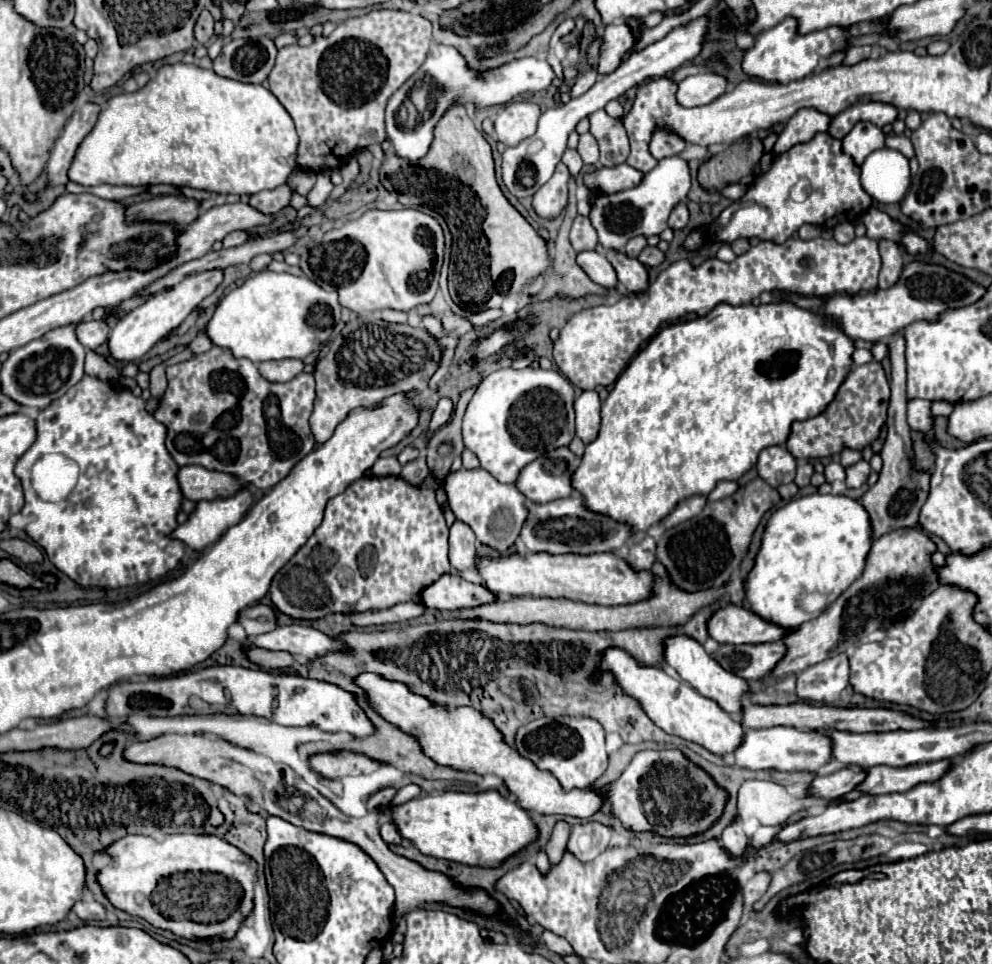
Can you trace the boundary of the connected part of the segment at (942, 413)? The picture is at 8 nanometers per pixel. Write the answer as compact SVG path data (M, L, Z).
M933 401L931 403L933 416L948 417L951 411L953 411L953 403L947 403L947 401Z

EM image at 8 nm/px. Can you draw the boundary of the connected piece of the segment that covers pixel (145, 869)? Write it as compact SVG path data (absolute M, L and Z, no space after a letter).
M127 835L123 839L119 839L117 843L113 843L109 847L109 853L113 857L111 865L101 869L99 871L99 883L105 891L105 895L109 897L109 901L117 907L117 909L123 909L135 917L141 917L145 919L147 923L151 923L153 927L157 929L165 929L165 931L171 931L183 939L189 939L189 941L207 941L207 939L233 939L235 933L239 931L241 923L245 921L245 917L253 911L253 897L255 897L255 873L257 873L257 863L245 855L241 849L237 849L235 845L215 837L215 835L167 835L161 843L153 841L151 837L145 837L145 835Z

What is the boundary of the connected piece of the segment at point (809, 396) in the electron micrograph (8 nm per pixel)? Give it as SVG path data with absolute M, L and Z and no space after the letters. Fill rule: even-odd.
M789 301L767 303L767 305L737 305L737 307L721 303L713 311L709 311L705 317L667 325L661 329L661 333L657 333L647 343L645 349L637 353L637 357L629 363L629 367L617 379L609 397L603 401L599 435L591 445L585 447L581 465L577 467L573 475L573 489L583 493L585 505L591 511L605 513L617 521L629 523L633 533L647 531L651 525L659 523L665 515L669 515L679 501L689 499L693 495L709 495L709 491L713 491L719 481L737 481L743 473L747 473L757 463L757 455L765 447L785 445L791 433L793 421L805 421L823 413L825 407L833 401L839 385L845 381L845 377L851 371L853 351L855 351L855 341L847 337L837 323L829 321L821 313L815 313L811 309L801 309Z

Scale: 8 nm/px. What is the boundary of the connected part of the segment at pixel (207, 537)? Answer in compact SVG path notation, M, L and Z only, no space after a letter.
M247 489L237 491L231 499L199 501L195 511L189 515L189 521L179 525L173 531L173 537L181 539L195 551L201 551L215 543L225 529L239 523L251 505L253 497Z

